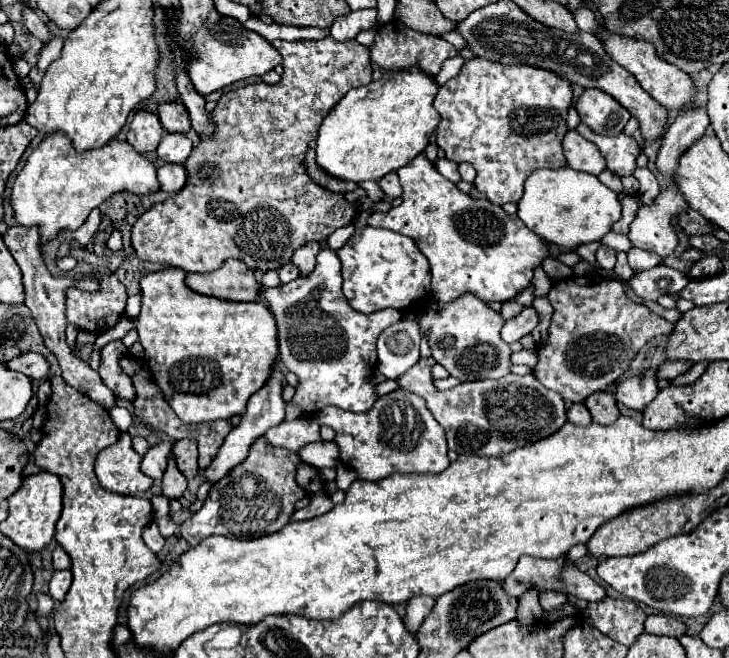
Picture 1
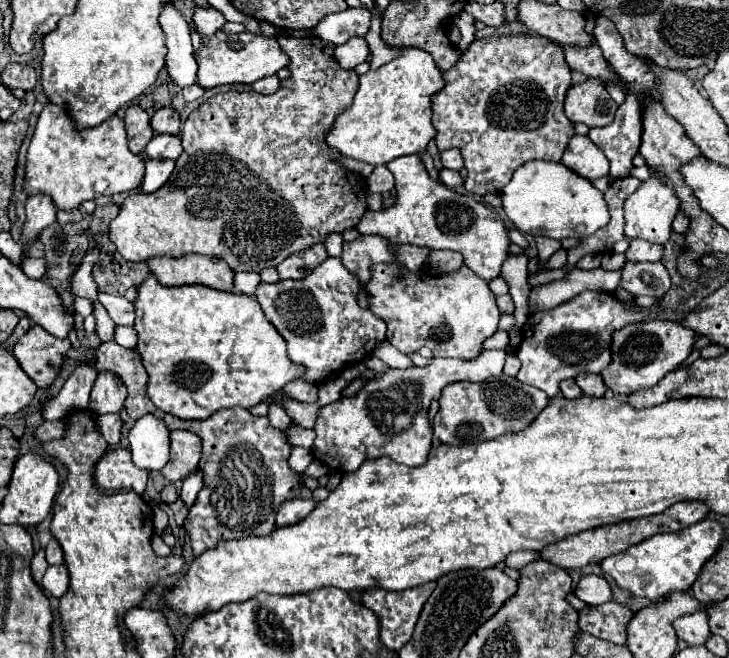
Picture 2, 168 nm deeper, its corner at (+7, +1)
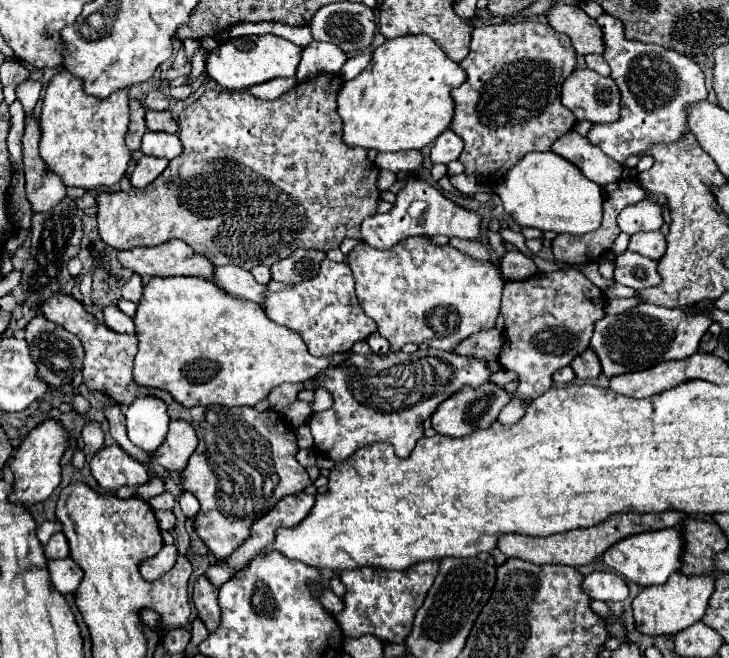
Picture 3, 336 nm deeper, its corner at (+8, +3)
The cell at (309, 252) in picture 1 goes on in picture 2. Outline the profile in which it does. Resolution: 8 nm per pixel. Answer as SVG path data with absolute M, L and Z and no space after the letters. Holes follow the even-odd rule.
M312 244L310 248L296 252L292 256L288 256L280 266L278 266L278 274L280 278L304 278L308 276L320 262L324 262L324 258L328 258L326 248L322 244Z

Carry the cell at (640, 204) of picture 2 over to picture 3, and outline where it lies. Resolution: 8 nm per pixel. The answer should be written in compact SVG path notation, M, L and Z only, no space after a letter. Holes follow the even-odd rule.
M641 200L639 204L625 208L619 214L617 224L619 224L621 232L625 232L625 234L659 230L663 224L663 208L651 200Z

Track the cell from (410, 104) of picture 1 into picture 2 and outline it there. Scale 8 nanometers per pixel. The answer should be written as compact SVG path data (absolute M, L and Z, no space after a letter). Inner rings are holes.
M406 48L400 52L404 54L378 70L360 76L360 86L352 104L336 116L332 128L324 136L326 146L338 150L346 158L372 166L382 166L398 156L420 154L426 150L428 142L436 134L430 124L430 96L444 86L442 72L424 50Z

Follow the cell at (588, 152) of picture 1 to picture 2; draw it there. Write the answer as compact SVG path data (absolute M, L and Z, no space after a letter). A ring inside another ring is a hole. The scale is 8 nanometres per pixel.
M574 136L568 142L564 156L562 156L562 164L588 180L608 174L606 156L596 144L592 144L588 136Z

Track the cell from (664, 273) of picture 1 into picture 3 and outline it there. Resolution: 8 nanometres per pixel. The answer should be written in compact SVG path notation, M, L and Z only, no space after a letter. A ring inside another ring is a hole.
M627 250L615 260L615 282L623 286L631 286L633 290L655 286L659 284L657 262Z

